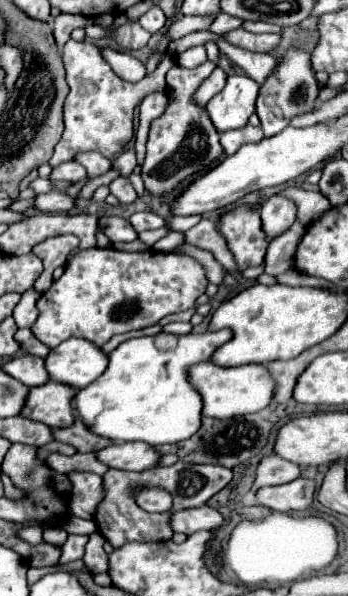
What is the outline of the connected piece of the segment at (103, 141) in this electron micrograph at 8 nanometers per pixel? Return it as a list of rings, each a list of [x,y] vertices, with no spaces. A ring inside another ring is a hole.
[[[69,40],[63,48],[63,64],[65,64],[65,70],[67,70],[67,84],[69,84],[71,92],[67,94],[65,106],[63,106],[65,108],[65,132],[63,132],[59,144],[55,146],[55,154],[49,160],[51,168],[57,168],[63,162],[75,160],[77,154],[91,152],[91,150],[101,152],[109,160],[119,156],[135,136],[135,108],[143,102],[145,96],[149,96],[153,92],[159,92],[159,90],[165,90],[165,74],[171,68],[173,62],[175,62],[175,58],[167,56],[159,64],[159,68],[153,74],[147,74],[141,82],[125,82],[111,70],[111,66],[107,64],[107,60],[101,54],[101,48],[97,48],[95,44],[89,44],[89,42]]]

